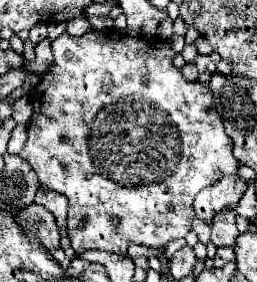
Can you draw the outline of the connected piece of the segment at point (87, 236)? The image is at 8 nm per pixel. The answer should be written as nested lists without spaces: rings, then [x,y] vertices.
[[[90,30],[84,36],[62,34],[60,38],[56,38],[52,42],[52,52],[54,52],[52,68],[42,76],[40,84],[30,92],[34,114],[32,114],[32,120],[28,126],[28,140],[26,140],[20,156],[32,166],[32,170],[38,174],[38,180],[42,184],[64,194],[70,200],[68,202],[68,238],[70,238],[72,248],[78,254],[82,254],[84,250],[92,250],[92,248],[126,254],[128,244],[138,244],[138,246],[146,246],[146,248],[154,248],[154,250],[162,252],[168,246],[168,242],[186,238],[186,234],[192,230],[192,218],[196,216],[194,208],[192,208],[196,194],[200,190],[216,184],[224,176],[234,176],[240,168],[240,162],[232,154],[232,140],[224,132],[224,124],[214,110],[214,94],[212,94],[210,86],[202,84],[202,82],[188,82],[184,78],[182,70],[178,70],[172,64],[174,50],[170,48],[168,40],[164,40],[160,36],[132,38],[132,36],[124,36],[116,30]]]

